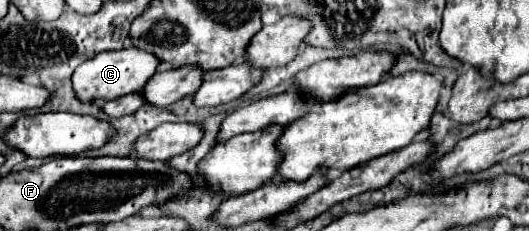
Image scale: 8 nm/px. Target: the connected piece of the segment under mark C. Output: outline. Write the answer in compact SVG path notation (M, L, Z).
M133 47L121 49L121 51L107 51L107 53L99 53L93 59L81 63L75 69L71 81L73 81L75 95L81 103L109 101L109 99L117 99L127 93L139 93L145 87L145 83L153 77L157 65L159 65L159 59L155 55L133 49Z

